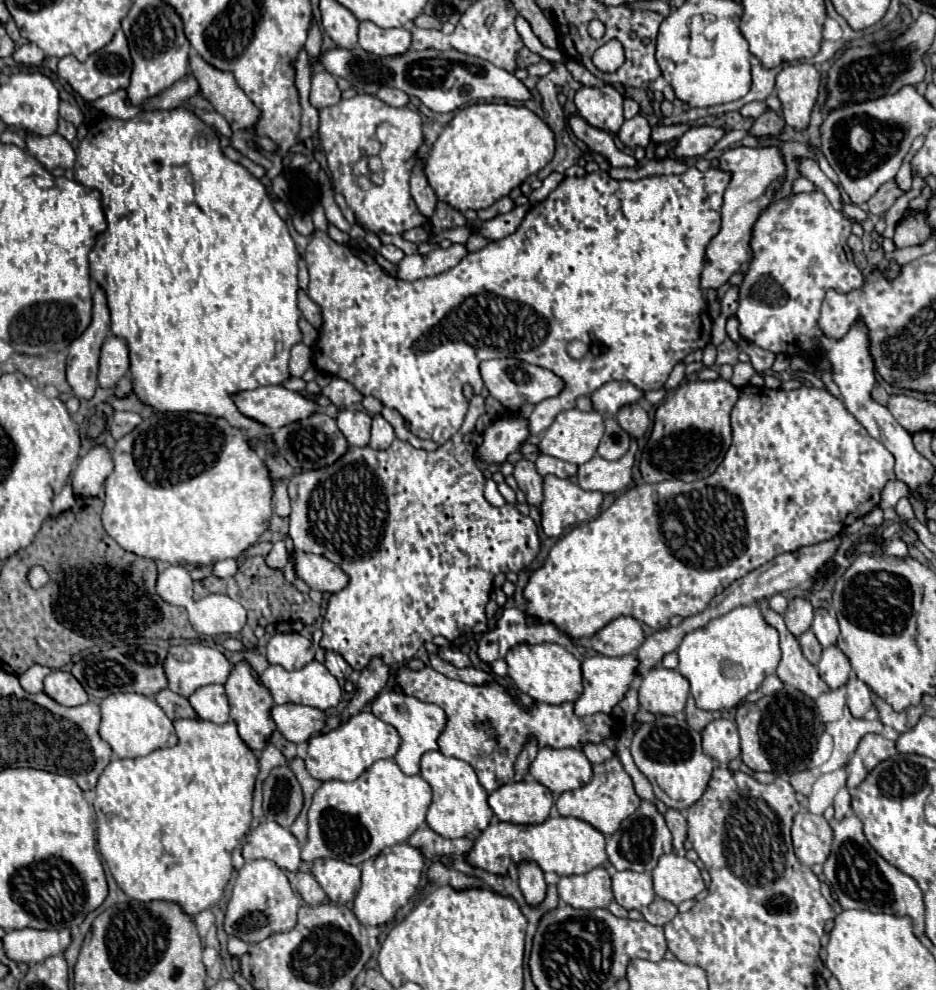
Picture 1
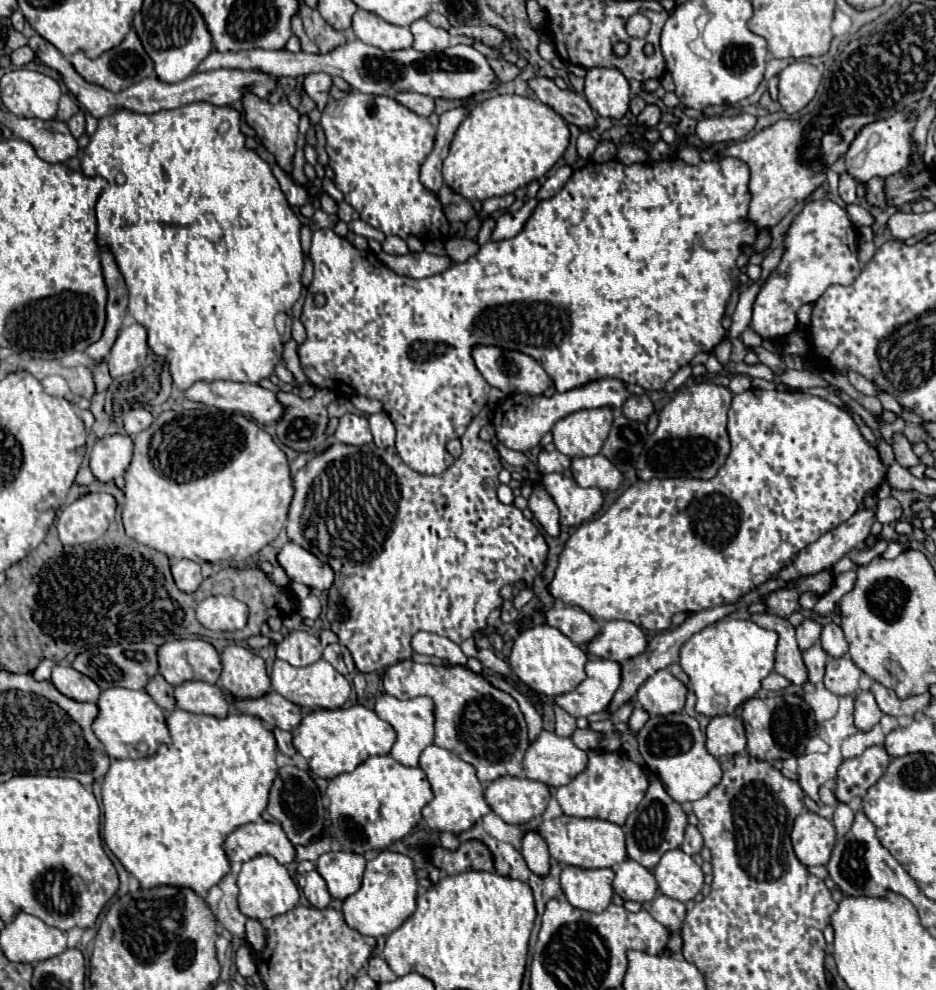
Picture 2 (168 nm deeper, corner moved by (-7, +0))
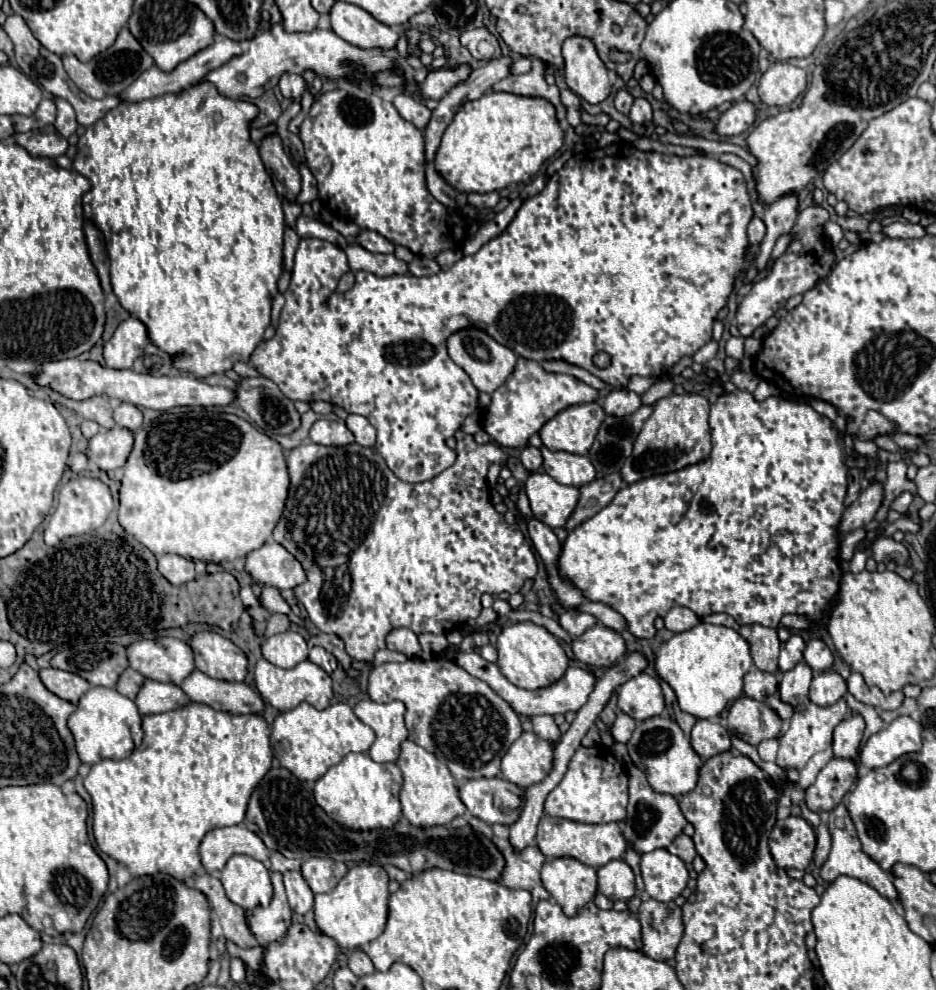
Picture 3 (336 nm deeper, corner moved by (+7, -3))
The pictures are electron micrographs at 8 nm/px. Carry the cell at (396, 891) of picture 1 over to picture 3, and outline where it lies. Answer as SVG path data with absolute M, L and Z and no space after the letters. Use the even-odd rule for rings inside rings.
M353 866L331 892L315 896L313 912L319 932L333 938L343 950L355 950L375 940L385 930L385 920L389 912L387 884L389 876L381 866Z

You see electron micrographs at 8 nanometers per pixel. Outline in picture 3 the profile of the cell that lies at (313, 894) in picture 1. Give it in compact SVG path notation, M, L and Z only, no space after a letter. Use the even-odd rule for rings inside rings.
M297 870L285 872L283 882L285 882L291 910L297 914L309 912L313 908L313 892L311 892L309 884L305 882L305 878L301 876L301 872L297 872Z

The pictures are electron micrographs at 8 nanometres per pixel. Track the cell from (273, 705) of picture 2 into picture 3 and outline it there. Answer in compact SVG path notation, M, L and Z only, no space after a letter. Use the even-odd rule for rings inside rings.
M193 670L179 686L185 696L193 702L207 704L215 710L231 714L251 714L263 712L263 700L245 682L225 682L209 678L207 674Z

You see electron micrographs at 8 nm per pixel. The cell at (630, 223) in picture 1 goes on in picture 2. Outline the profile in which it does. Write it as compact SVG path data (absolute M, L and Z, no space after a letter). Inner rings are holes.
M725 157L721 161L699 165L687 165L681 159L669 159L661 163L635 163L635 165L621 165L619 161L607 163L593 163L589 161L585 167L573 171L565 187L551 199L539 201L533 215L527 219L523 231L505 241L487 241L477 255L467 259L465 263L455 263L447 271L425 277L425 279L411 279L401 277L395 271L387 269L377 255L369 251L355 249L347 239L333 233L333 229L319 229L313 233L311 245L311 261L315 267L315 279L307 289L307 299L303 305L303 325L307 331L307 339L299 345L299 359L307 379L315 387L327 387L335 393L343 395L365 395L371 399L379 399L389 413L391 421L397 427L397 453L401 459L415 471L423 475L435 475L447 469L453 463L453 457L445 453L445 445L449 439L457 439L465 433L471 419L485 407L489 385L481 377L479 369L473 361L473 347L477 345L491 345L511 351L521 351L535 361L539 361L545 371L555 379L557 393L567 393L571 389L583 387L597 379L619 379L629 385L641 385L647 391L663 391L665 383L683 367L687 365L699 351L713 351L719 341L725 337L725 329L721 319L725 315L727 301L731 297L735 277L739 275L735 267L735 259L741 255L741 245L751 243L755 237L755 229L745 221L749 209L749 193L747 193L749 169L743 161L735 157ZM321 293L325 295L325 305L317 307L313 297Z

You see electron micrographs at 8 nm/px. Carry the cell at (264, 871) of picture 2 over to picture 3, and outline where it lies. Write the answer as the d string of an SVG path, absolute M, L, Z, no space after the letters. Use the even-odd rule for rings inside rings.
M231 856L221 872L221 882L229 900L245 910L267 906L273 896L269 870L251 856Z

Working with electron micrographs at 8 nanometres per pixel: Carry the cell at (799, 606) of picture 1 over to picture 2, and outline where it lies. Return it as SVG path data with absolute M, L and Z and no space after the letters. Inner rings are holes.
M803 619L803 623L797 627L797 643L803 651L809 649L813 643L817 643L819 635L821 635L821 625L813 619Z

